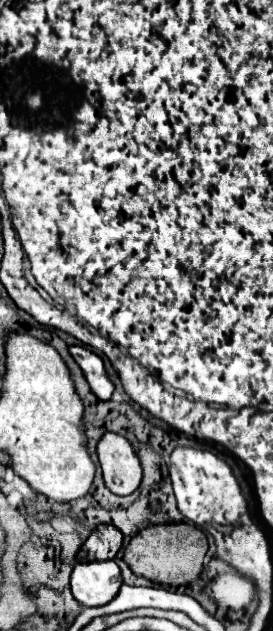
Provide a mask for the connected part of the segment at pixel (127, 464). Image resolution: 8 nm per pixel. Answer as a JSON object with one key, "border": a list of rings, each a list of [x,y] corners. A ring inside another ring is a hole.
{"border":[[[106,432],[98,442],[98,460],[106,488],[118,496],[132,494],[142,482],[142,464],[134,446],[120,434]]]}

